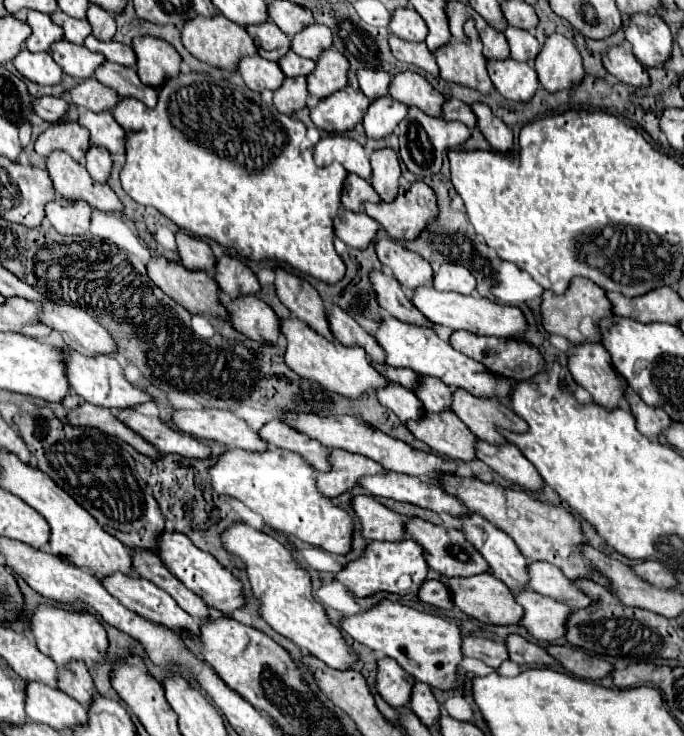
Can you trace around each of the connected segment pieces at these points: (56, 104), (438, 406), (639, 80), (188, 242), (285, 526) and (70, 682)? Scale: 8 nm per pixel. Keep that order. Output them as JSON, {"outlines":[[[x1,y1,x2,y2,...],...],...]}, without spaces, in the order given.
{"outlines":[[[44,96,44,98,36,98,34,100,34,110,40,118,44,118,50,124,58,124,66,114,68,114,70,104,62,98,52,98,52,96]],[[420,376,422,380,422,388,418,388,416,396,424,402,426,412,444,412,444,410,452,410,452,390,442,384,440,380,430,380]],[[622,46,610,48,604,56,604,68,616,76,620,82,632,86,632,88,648,88,650,76,646,68,638,62,638,58,632,52,626,52]],[[178,234,176,244,178,244,178,254,182,258,184,268,188,270,214,270,216,268,216,256,206,242,200,242,188,234]],[[230,448,218,456,218,462,208,468,208,476,212,482,212,490,222,496,232,496,252,508,256,514,264,518,264,522,272,530,284,530,288,536,296,536,298,540,312,544,316,548,346,554,350,550,352,538,352,518,346,510,334,506,326,496,316,490,316,472,308,468,308,464,294,452,282,448,266,448,264,452,248,452,240,448]],[[74,664,70,672,60,672,58,688,66,692,70,698,78,700,84,708,90,708,96,696,96,686,86,664]]]}

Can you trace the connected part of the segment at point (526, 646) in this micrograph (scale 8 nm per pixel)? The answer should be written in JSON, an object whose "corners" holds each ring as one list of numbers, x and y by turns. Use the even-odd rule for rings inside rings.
{"corners":[[510,634,506,638,506,648,510,652,510,660,516,664,538,664,538,666,548,666,554,664,556,660,540,646,524,640,522,636]]}

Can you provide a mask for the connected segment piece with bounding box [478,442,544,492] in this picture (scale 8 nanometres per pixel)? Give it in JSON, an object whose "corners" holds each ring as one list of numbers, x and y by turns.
{"corners":[[478,442,478,458,488,464,494,472,498,472,504,480,512,482,514,486,520,486,524,490,532,492,542,492,544,490,544,480,536,472,534,464,514,446,492,446]]}

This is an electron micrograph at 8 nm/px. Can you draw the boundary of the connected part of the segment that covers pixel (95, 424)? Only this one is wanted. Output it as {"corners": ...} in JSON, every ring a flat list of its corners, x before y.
{"corners":[[80,400,78,408,70,410,66,420,74,426,90,426,90,428,96,428,96,430,100,430,108,436,114,436,122,442,128,442,132,448,136,448,138,452,142,452,150,458,156,458,160,454,158,450,154,450,154,446,150,446,146,440,142,440,136,432,126,428,122,422,118,422,114,418,114,412,108,410,108,408,94,406,94,404,88,404,88,402]]}

